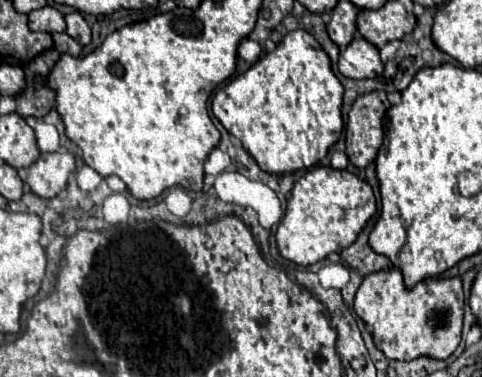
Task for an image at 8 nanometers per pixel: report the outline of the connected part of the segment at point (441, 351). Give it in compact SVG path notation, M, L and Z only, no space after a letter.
M399 269L371 273L355 293L353 309L371 327L375 347L393 361L413 361L419 357L449 359L461 343L463 327L463 289L457 277L425 279L407 291Z

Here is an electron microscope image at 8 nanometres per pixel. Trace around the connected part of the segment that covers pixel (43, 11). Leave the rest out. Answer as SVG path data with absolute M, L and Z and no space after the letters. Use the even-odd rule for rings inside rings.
M41 7L29 13L29 29L31 31L65 31L65 19L55 7Z

